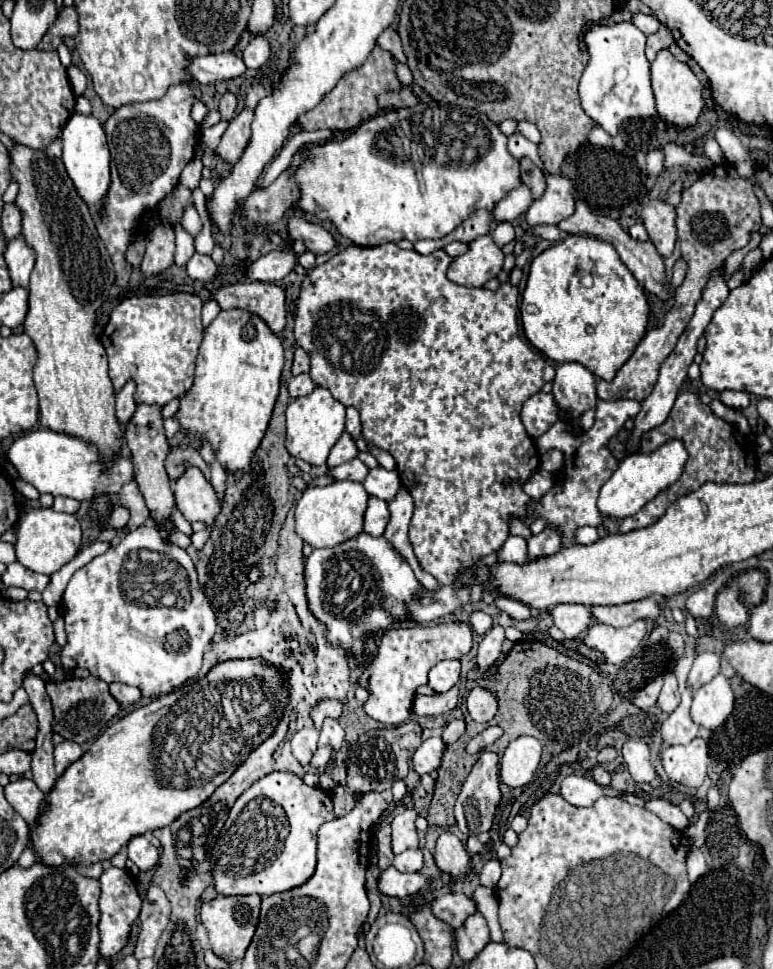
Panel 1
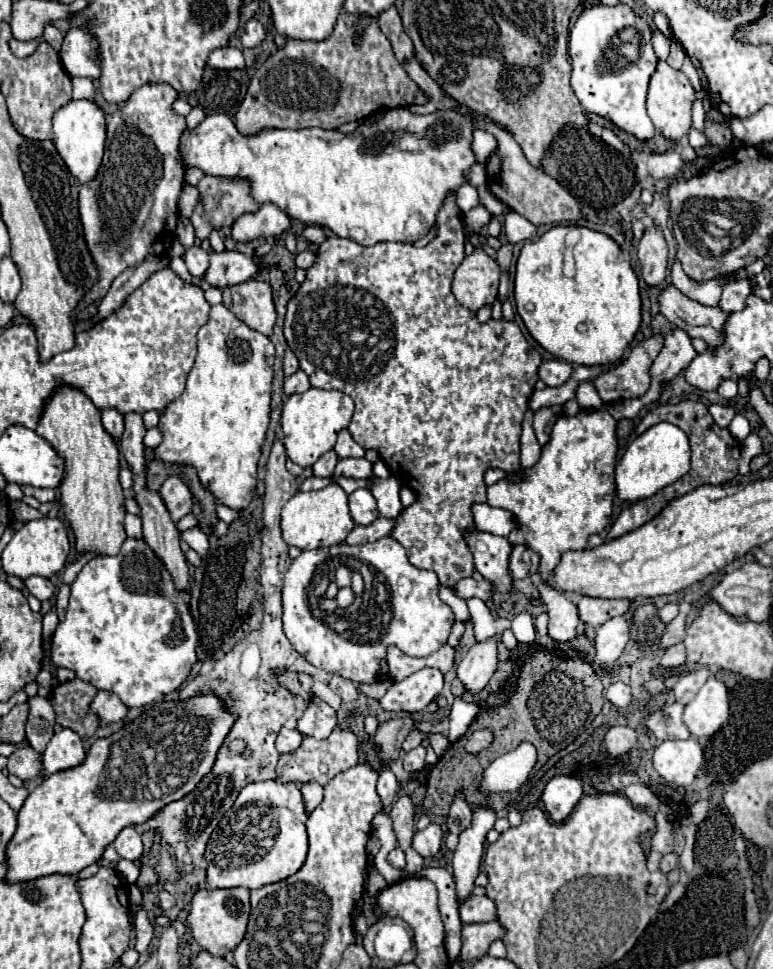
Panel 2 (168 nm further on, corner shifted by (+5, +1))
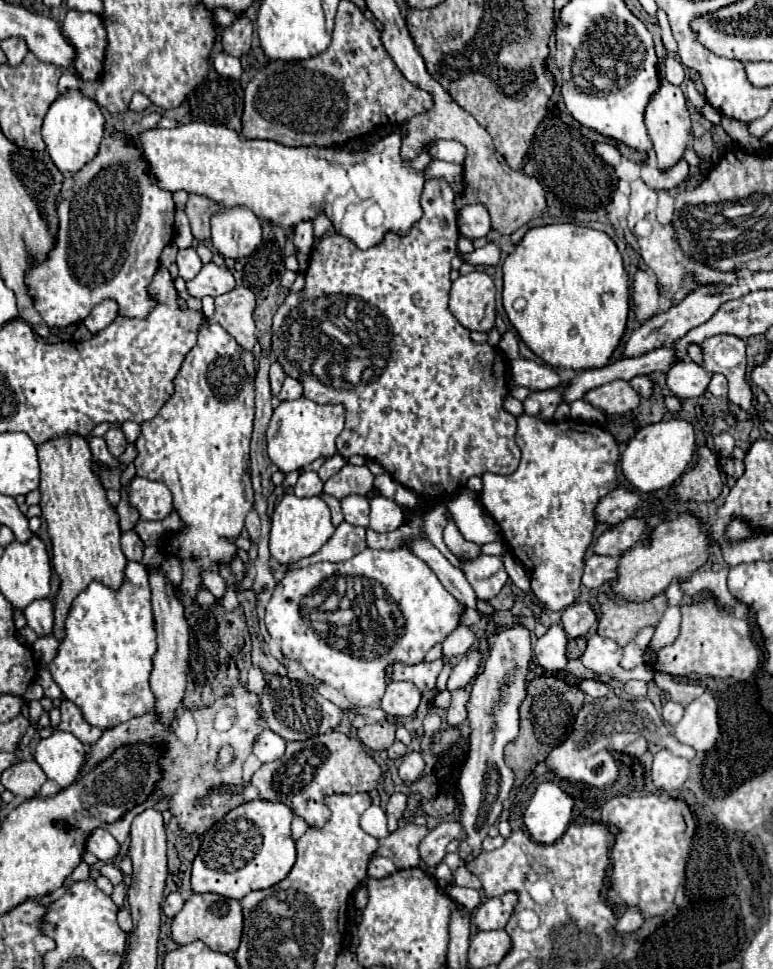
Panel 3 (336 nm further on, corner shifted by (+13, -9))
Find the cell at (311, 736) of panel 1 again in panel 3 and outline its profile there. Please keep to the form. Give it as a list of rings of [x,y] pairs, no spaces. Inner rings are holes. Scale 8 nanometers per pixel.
[[[262,729],[262,733],[254,739],[254,749],[252,753],[262,761],[262,763],[270,763],[270,761],[276,761],[284,755],[284,749],[286,749],[286,741],[276,735],[274,731],[270,729]]]

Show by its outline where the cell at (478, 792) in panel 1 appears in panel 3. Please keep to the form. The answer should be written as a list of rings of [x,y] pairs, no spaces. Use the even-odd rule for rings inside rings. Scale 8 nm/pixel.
[[[446,821],[434,827],[418,845],[420,861],[428,867],[436,867],[438,863],[442,863],[446,855],[446,845],[452,839],[466,839],[466,831],[458,821]]]

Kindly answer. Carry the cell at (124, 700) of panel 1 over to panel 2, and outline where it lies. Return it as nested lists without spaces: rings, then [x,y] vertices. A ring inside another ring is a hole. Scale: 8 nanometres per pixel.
[[[98,691],[96,699],[92,701],[92,711],[100,715],[102,723],[114,723],[114,721],[124,719],[124,715],[128,713],[128,707],[122,703],[122,699],[116,693]]]

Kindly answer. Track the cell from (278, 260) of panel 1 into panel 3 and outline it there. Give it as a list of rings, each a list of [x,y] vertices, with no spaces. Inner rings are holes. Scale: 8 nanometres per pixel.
[[[208,263],[200,269],[200,273],[186,281],[186,291],[188,295],[196,297],[196,299],[202,299],[204,295],[222,295],[222,293],[228,293],[236,287],[236,281],[232,277],[232,273],[228,269],[222,269],[218,267],[216,263]]]

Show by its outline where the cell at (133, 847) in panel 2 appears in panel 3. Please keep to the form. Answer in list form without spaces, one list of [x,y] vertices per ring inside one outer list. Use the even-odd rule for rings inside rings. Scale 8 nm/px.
[[[98,827],[90,833],[90,837],[86,839],[84,843],[86,851],[94,853],[98,859],[102,861],[108,861],[108,859],[114,859],[120,851],[120,845],[116,843],[116,839],[108,833],[106,827]]]

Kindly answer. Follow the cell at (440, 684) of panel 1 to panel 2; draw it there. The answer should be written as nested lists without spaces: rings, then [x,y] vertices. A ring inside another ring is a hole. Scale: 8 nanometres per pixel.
[[[426,667],[410,675],[408,679],[394,683],[388,693],[380,699],[386,711],[394,713],[418,713],[426,709],[440,693],[444,685],[444,675],[440,669]]]

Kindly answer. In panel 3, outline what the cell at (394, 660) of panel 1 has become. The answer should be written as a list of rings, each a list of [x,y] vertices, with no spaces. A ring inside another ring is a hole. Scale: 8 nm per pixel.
[[[436,659],[432,663],[418,663],[418,665],[394,665],[394,673],[392,679],[394,681],[412,681],[422,693],[432,691],[438,673],[442,671],[444,661]]]

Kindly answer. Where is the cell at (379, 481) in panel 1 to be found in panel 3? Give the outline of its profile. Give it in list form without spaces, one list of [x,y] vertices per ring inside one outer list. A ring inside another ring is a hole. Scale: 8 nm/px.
[[[376,495],[370,499],[370,529],[374,531],[394,531],[402,525],[404,521],[404,513],[400,513],[400,507],[382,497],[382,495]]]

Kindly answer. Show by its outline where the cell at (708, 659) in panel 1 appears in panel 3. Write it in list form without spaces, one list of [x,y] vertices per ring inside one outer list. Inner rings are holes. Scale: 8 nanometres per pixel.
[[[666,701],[664,707],[662,707],[662,717],[664,717],[664,723],[674,727],[684,715],[684,707],[680,703],[674,703],[674,701]]]

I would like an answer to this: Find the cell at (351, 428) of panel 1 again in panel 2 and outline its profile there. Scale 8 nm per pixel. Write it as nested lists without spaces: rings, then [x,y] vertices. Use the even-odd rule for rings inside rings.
[[[342,429],[338,433],[338,441],[336,441],[336,453],[344,459],[344,457],[364,457],[364,449],[352,439],[348,429]]]

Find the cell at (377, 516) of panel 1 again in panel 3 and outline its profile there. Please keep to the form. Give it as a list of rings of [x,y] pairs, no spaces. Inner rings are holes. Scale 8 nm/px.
[[[360,495],[344,497],[342,499],[342,511],[344,511],[344,519],[350,525],[368,527],[368,511],[370,511],[368,497],[360,497]]]

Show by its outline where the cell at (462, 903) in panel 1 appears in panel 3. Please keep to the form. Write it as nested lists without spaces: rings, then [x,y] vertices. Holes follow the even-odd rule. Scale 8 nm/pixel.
[[[506,893],[506,895],[500,895],[500,897],[486,899],[486,903],[482,903],[474,911],[476,927],[480,931],[484,931],[484,929],[504,929],[508,919],[512,917],[516,901],[518,901],[516,893]]]

